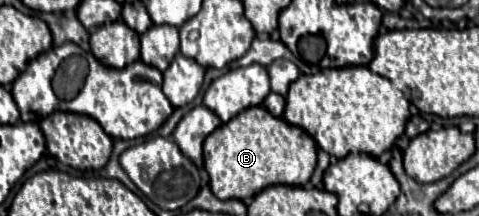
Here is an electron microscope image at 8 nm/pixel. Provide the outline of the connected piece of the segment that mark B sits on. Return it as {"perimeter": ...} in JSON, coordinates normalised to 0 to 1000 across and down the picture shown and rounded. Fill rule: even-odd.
{"perimeter":[[[547,486],[518,495],[447,597],[426,653],[426,773],[455,921],[530,912],[559,856],[639,856],[660,773],[664,671],[635,597],[568,542]]]}

